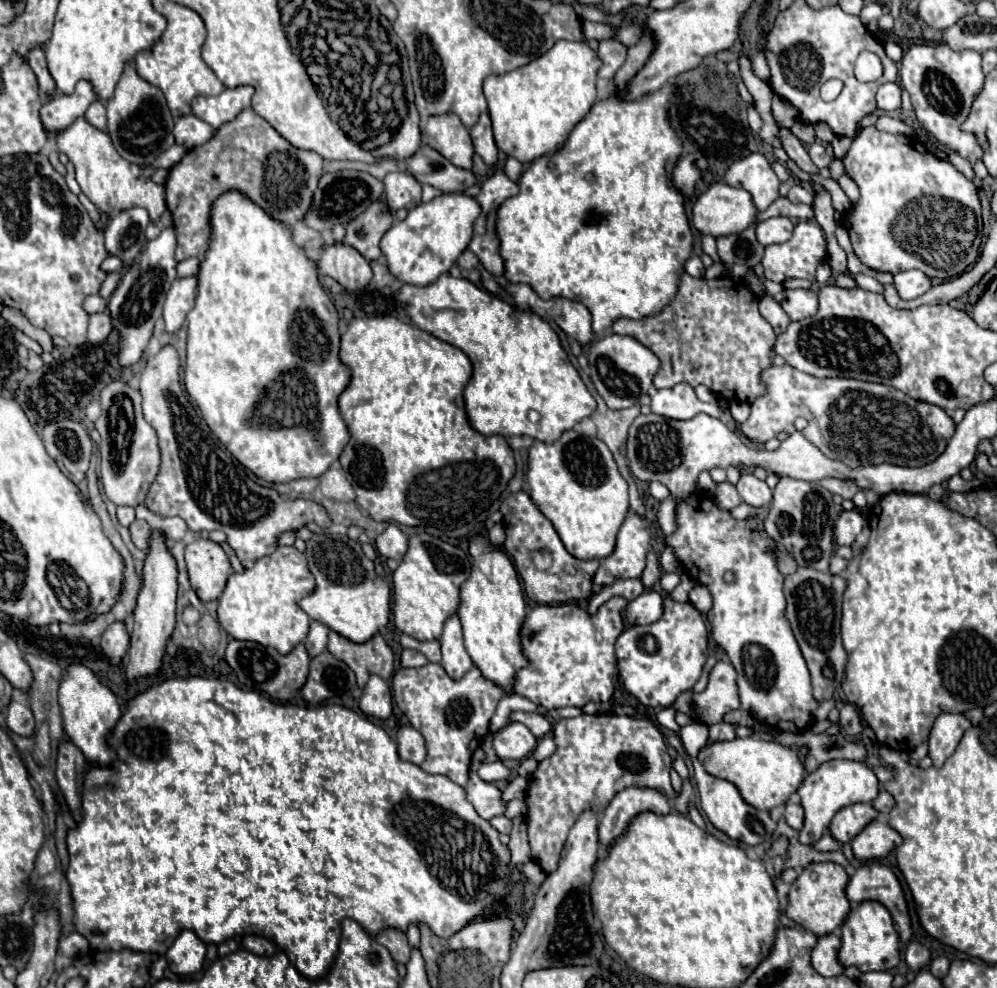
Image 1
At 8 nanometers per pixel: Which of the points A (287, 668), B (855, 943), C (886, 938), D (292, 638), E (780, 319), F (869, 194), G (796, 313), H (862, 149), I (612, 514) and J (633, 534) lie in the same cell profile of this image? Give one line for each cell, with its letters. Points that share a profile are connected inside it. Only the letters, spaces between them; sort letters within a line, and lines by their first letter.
A
B C
D
E
F H
G
I
J

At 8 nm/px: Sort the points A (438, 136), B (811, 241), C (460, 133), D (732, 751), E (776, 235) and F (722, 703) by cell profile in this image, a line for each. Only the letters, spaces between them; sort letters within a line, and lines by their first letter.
A C
B
D
E
F

